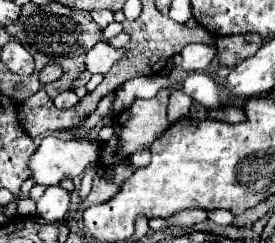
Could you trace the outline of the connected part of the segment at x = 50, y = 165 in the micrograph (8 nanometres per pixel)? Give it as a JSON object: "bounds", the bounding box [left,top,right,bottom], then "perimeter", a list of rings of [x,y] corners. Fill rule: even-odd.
{"bounds":[29,137,99,185],"perimeter":[[[45,137],[35,155],[29,161],[29,167],[33,171],[33,181],[39,185],[59,185],[65,177],[77,177],[81,175],[89,165],[93,165],[99,159],[99,143],[89,139],[57,139],[57,137]]]}

